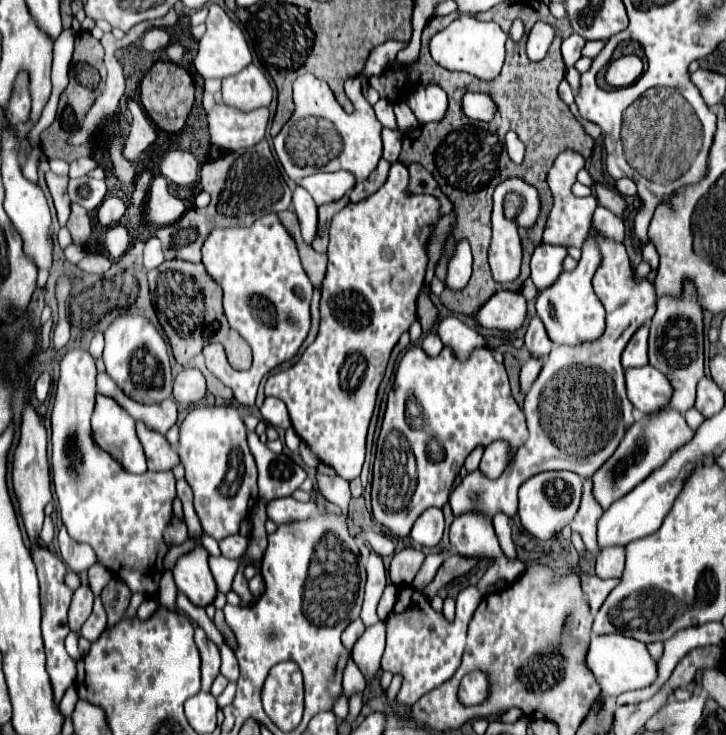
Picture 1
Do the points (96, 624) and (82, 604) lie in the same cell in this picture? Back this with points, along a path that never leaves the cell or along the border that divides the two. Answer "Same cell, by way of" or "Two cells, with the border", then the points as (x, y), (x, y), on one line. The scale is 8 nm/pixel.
Two cells, with the border (79, 631), (79, 629), (81, 629), (82, 627), (82, 624), (86, 622), (86, 620), (90, 617), (90, 614), (92, 613), (95, 598)

